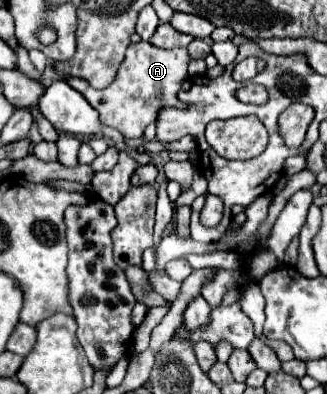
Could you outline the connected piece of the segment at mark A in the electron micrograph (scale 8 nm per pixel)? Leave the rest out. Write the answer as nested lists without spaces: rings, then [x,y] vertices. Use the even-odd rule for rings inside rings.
[[[139,41],[127,47],[119,73],[107,89],[93,89],[85,79],[79,79],[79,77],[67,77],[67,81],[81,95],[85,95],[89,103],[93,103],[93,109],[99,113],[99,119],[103,125],[117,129],[125,139],[137,139],[137,137],[143,137],[145,127],[155,121],[159,109],[179,107],[177,91],[187,79],[189,61],[191,57],[185,47],[167,51],[167,49],[157,49],[147,41]]]

